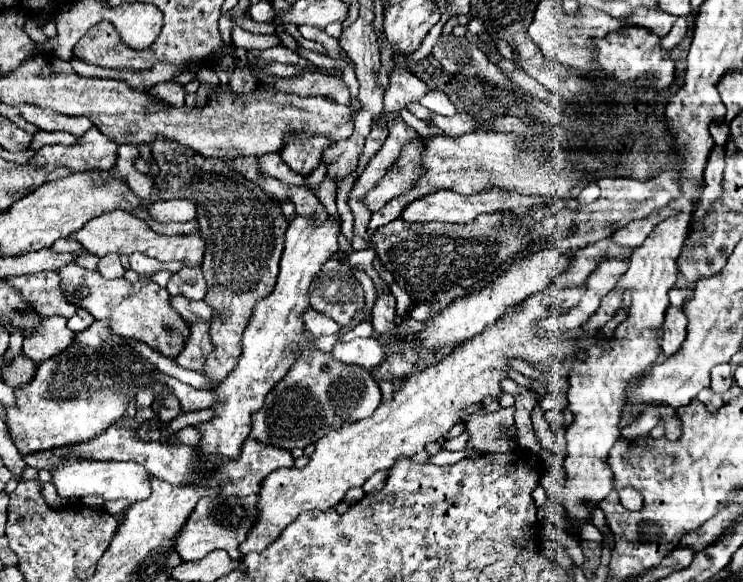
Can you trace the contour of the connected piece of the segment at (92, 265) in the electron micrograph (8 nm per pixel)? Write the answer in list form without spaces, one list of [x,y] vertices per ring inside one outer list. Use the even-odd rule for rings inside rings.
[[[88,253],[88,254],[83,255],[83,256],[78,256],[76,258],[75,262],[79,266],[82,266],[83,268],[98,272],[99,257],[96,255]]]

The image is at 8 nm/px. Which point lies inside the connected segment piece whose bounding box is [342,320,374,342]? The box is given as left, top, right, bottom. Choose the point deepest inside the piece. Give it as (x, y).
(364, 329)

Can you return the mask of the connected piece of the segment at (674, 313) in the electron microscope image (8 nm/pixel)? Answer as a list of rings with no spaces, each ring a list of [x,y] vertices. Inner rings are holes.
[[[669,306],[665,314],[666,320],[662,324],[662,350],[666,356],[676,352],[686,336],[686,315],[682,308]]]

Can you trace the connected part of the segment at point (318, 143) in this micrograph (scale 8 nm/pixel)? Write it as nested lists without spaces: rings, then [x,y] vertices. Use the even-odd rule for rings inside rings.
[[[290,136],[286,140],[286,148],[280,152],[282,160],[300,176],[308,176],[316,170],[320,164],[322,150],[326,150],[330,142],[324,136],[316,138],[302,138],[302,136]]]

